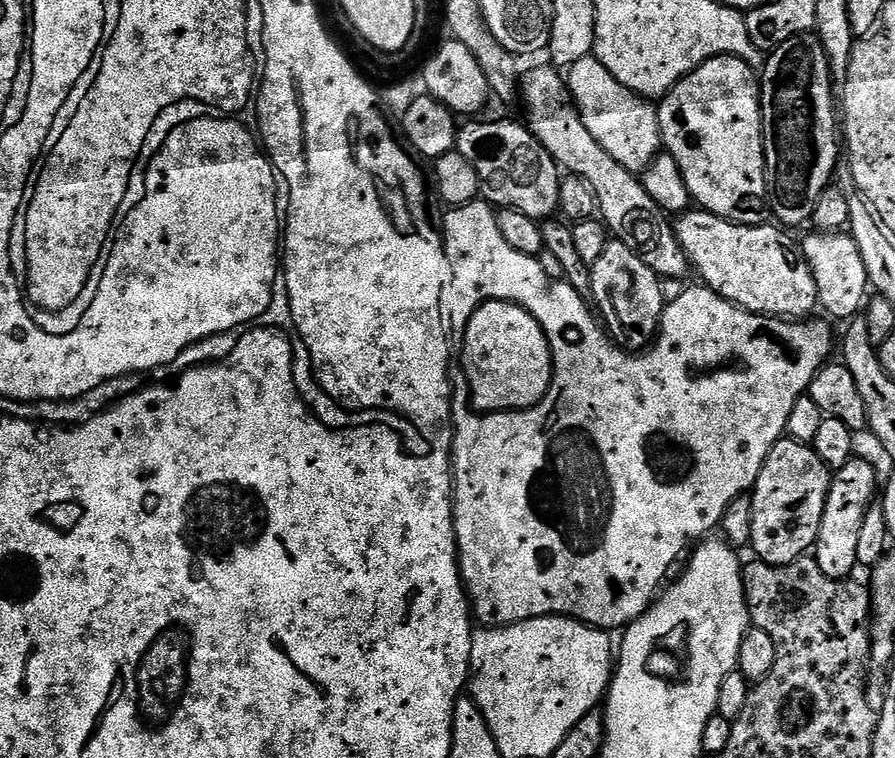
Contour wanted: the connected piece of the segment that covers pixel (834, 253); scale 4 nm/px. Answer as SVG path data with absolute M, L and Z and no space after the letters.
M843 231L811 233L802 244L804 260L810 266L816 283L816 298L821 309L825 308L836 320L851 321L861 315L870 292L866 262L862 262L862 254L858 254L858 246L851 235Z

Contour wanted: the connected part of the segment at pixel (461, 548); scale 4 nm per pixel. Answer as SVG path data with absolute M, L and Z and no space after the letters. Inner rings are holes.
M477 198L457 208L449 207L447 211L448 213L445 216L443 213L442 216L444 257L452 271L450 291L446 296L447 327L453 333L463 333L468 319L480 304L488 300L515 301L541 324L552 351L552 385L539 404L523 411L481 414L473 410L470 407L466 373L460 366L453 367L450 372L454 425L452 516L456 520L460 579L464 581L475 619L479 623L481 620L481 625L484 626L503 626L539 616L570 616L574 620L581 620L583 624L591 624L593 628L623 630L652 607L662 585L669 579L668 571L675 566L676 559L684 551L687 553L697 542L715 533L712 531L720 528L720 519L724 517L734 498L751 493L755 489L764 459L788 431L788 419L790 410L794 410L794 402L798 402L798 398L807 393L817 370L824 367L831 357L828 355L832 352L832 336L828 333L827 326L816 320L817 318L797 322L792 318L759 316L757 312L747 312L745 308L739 308L737 304L722 298L713 288L688 286L685 287L682 298L674 298L665 303L660 319L660 331L656 333L654 343L633 354L613 341L611 335L602 327L601 321L594 315L589 301L580 296L578 290L571 288L567 280L551 280L546 270L542 270L537 257L518 254L518 250L506 243L506 238L502 238L502 230L498 230L497 209L487 200Z

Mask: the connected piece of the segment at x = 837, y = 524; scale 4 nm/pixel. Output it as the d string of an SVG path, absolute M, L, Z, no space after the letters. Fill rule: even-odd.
M854 458L846 466L835 469L828 485L828 497L814 545L814 559L822 566L822 574L835 580L847 580L857 571L858 537L862 531L862 522L869 508L873 507L878 496L876 468L868 460Z

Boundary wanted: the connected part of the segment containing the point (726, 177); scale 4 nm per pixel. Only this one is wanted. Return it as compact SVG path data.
M715 56L710 58L702 66L698 66L693 72L684 76L673 86L667 96L659 101L658 111L660 117L660 134L663 147L682 166L682 178L688 187L688 193L693 201L703 211L713 212L724 220L730 220L734 224L766 224L770 220L770 197L768 195L768 172L764 169L764 127L762 126L762 114L760 113L760 85L757 73L745 60L737 56Z

